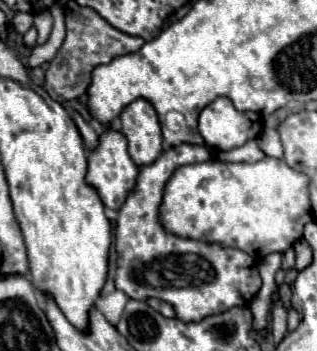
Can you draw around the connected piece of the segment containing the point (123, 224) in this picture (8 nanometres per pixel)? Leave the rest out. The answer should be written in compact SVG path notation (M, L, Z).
M181 144L163 152L153 164L141 166L135 188L119 208L115 226L115 288L133 300L159 298L171 304L177 318L183 322L201 322L207 316L227 312L235 306L247 306L255 292L261 288L257 262L245 252L223 248L219 244L183 240L179 236L167 234L157 220L163 186L173 170L181 164L205 162L209 158L209 148Z

